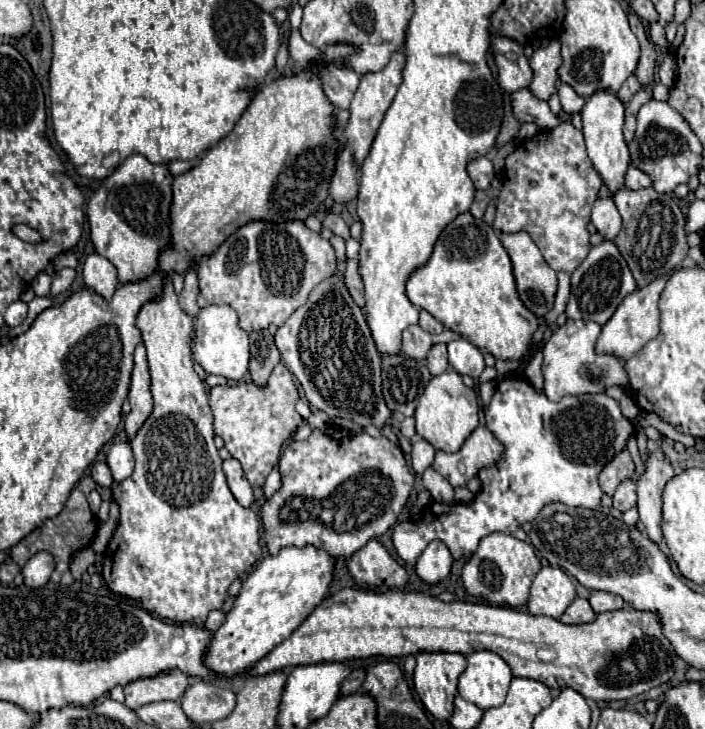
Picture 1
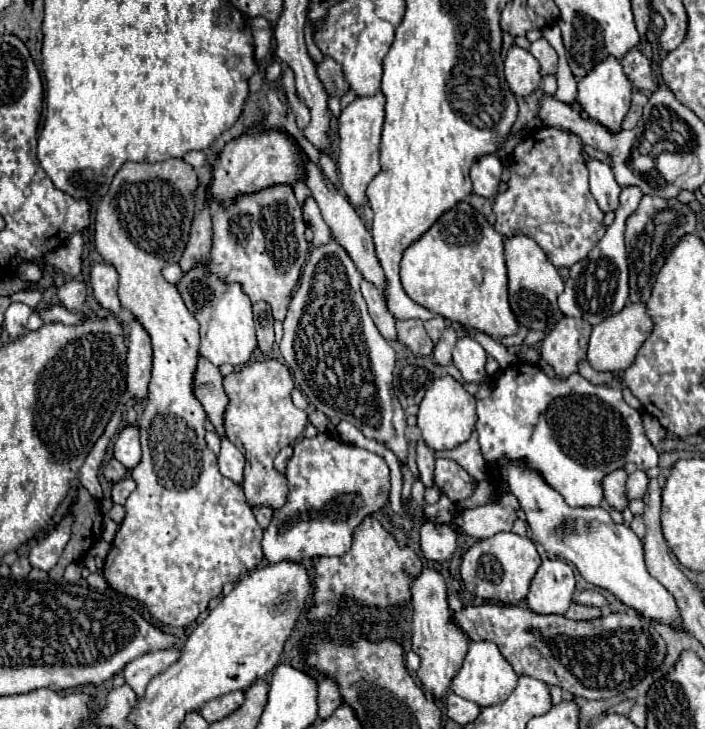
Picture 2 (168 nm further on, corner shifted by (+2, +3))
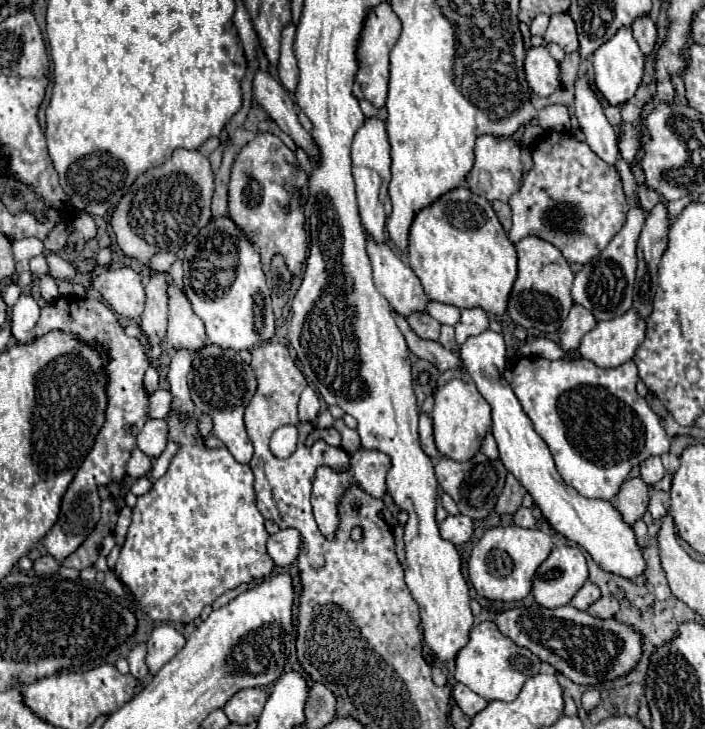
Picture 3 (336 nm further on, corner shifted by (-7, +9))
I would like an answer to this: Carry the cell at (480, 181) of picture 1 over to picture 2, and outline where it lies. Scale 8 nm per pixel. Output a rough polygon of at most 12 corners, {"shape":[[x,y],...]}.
{"shape":[[496,154],[478,158],[470,170],[474,194],[494,198],[502,164]]}

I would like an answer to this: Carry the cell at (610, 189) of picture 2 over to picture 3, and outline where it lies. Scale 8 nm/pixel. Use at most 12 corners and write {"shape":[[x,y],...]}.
{"shape":[[575,80],[575,116],[591,150],[615,164],[617,136],[591,88]]}

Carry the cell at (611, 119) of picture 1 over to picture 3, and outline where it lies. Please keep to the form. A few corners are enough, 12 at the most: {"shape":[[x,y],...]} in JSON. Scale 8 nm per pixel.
{"shape":[[629,26],[593,54],[597,90],[613,106],[635,96],[643,52]]}

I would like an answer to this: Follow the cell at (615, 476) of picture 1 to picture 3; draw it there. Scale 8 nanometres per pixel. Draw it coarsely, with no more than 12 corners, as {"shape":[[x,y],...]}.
{"shape":[[641,478],[623,482],[617,510],[633,526],[649,504],[649,486]]}

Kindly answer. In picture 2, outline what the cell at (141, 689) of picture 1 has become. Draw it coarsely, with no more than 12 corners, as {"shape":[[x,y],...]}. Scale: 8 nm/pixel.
{"shape":[[176,648],[148,652],[124,668],[126,684],[142,698],[150,680],[168,670]]}

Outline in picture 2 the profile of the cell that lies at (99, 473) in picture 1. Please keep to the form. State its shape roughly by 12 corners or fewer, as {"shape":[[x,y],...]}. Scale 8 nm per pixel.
{"shape":[[112,460],[102,468],[108,482],[118,482],[128,476],[118,460]]}

